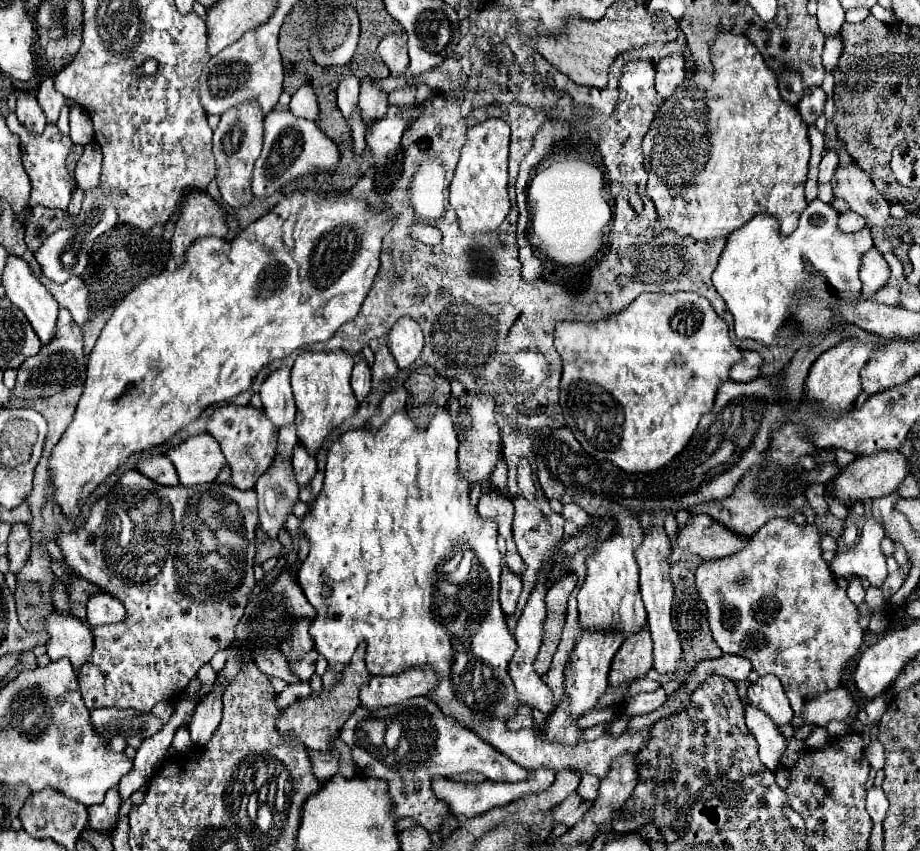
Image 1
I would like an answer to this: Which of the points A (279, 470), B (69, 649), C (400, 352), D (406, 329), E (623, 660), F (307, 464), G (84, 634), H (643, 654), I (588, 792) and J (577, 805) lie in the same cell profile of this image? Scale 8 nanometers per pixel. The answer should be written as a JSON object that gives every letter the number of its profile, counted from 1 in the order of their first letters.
{"A":1,"B":2,"C":3,"D":3,"E":4,"F":5,"G":2,"H":4,"I":6,"J":7}

